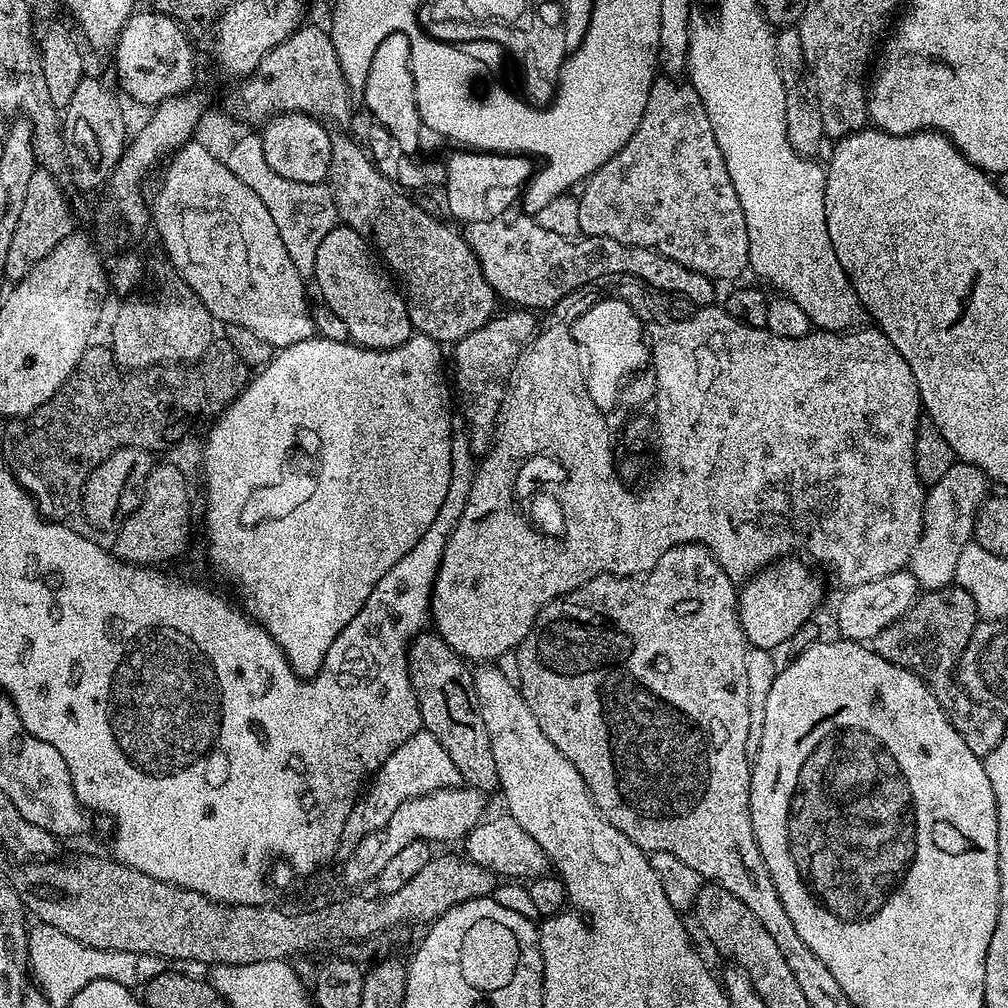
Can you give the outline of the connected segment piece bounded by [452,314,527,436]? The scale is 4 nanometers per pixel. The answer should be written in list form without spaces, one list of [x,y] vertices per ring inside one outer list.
[[[499,314],[493,315],[492,319],[490,319],[490,326],[482,325],[478,330],[474,330],[474,334],[466,334],[466,338],[462,338],[461,340],[455,341],[454,348],[456,348],[456,353],[453,354],[452,360],[456,363],[456,388],[454,384],[454,396],[460,399],[460,408],[464,411],[464,424],[466,425],[467,431],[470,432],[474,428],[480,428],[480,432],[487,432],[490,436],[493,435],[495,426],[496,426],[496,415],[500,412],[500,403],[504,401],[504,389],[508,387],[508,375],[514,366],[514,362],[520,351],[525,348],[526,345],[526,336],[522,336],[522,332],[520,332],[522,328],[518,328],[518,324],[508,324],[508,322],[504,322],[504,319],[500,317]]]

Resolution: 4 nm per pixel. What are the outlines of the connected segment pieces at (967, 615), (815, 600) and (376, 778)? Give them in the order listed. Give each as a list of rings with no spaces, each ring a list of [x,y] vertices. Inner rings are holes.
[[[949,586],[939,590],[928,590],[923,593],[886,630],[877,634],[874,650],[886,662],[910,670],[918,679],[927,684],[934,698],[944,707],[948,720],[962,734],[962,742],[981,758],[990,754],[998,742],[1006,735],[1006,721],[992,711],[987,704],[981,704],[965,692],[954,675],[954,652],[952,648],[963,650],[968,647],[968,639],[978,623],[978,613],[974,598],[964,588]]]
[[[785,558],[743,581],[738,592],[738,611],[740,625],[751,647],[772,650],[816,616],[816,607],[824,596],[824,584],[820,581],[821,573],[807,566],[812,567],[803,559]]]
[[[421,730],[413,734],[406,742],[402,742],[402,746],[398,746],[398,750],[394,750],[390,754],[390,758],[386,758],[386,762],[382,762],[380,767],[376,769],[371,777],[370,783],[367,785],[366,791],[357,799],[356,805],[350,810],[350,814],[346,818],[346,826],[344,827],[343,838],[348,842],[357,842],[363,840],[367,836],[371,836],[380,831],[390,822],[390,818],[394,814],[394,810],[398,810],[398,806],[402,806],[408,801],[424,796],[430,792],[438,791],[440,788],[451,788],[461,783],[460,774],[455,769],[454,763],[450,760],[446,750],[442,748],[442,743],[438,742],[434,736],[425,730]]]

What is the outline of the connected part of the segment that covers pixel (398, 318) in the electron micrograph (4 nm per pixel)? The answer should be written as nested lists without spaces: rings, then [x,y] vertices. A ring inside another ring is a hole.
[[[337,226],[322,238],[322,246],[318,246],[314,258],[314,270],[314,283],[320,287],[320,296],[324,299],[321,301],[346,322],[348,335],[355,343],[363,348],[393,348],[408,340],[408,305],[378,263],[368,241],[354,229]]]

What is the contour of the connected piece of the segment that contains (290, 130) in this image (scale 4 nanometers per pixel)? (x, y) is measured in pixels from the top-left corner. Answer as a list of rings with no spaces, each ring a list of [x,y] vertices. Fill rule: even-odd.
[[[281,112],[268,118],[261,127],[260,141],[270,170],[282,178],[307,184],[323,183],[328,176],[331,135],[321,121],[301,112]]]

